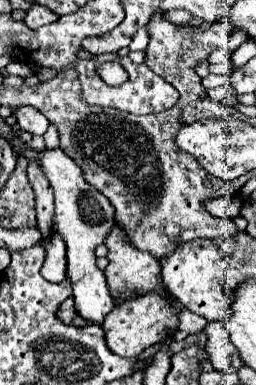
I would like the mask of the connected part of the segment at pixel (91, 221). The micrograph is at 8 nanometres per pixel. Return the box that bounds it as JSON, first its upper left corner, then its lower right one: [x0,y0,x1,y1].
[23,149,115,323]

